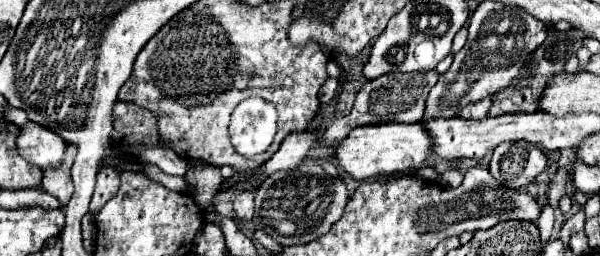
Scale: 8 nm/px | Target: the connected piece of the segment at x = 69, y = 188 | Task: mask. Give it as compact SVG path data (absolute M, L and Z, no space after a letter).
M67 145L61 165L47 167L43 171L43 183L41 189L47 193L53 193L63 205L69 203L69 197L73 195L73 181L71 181L71 167L77 157L77 147Z

